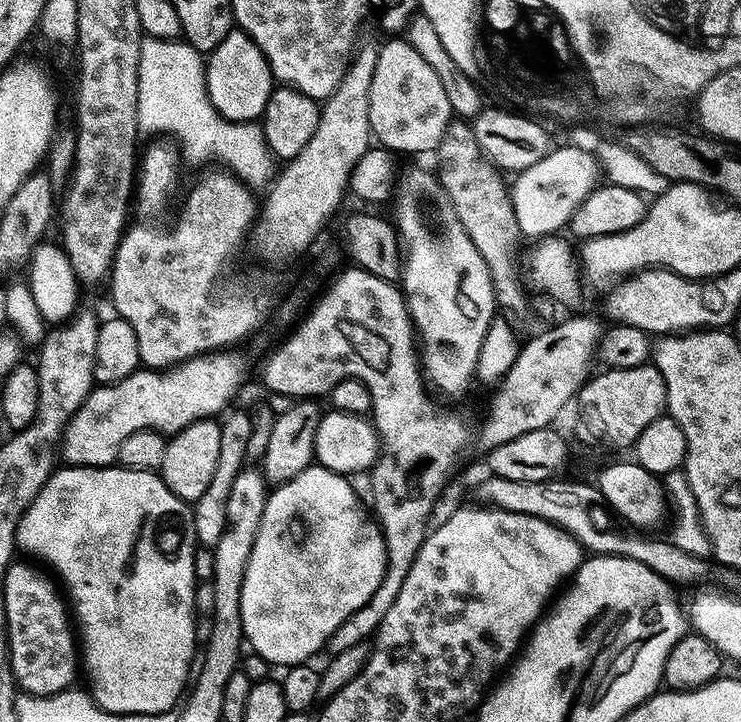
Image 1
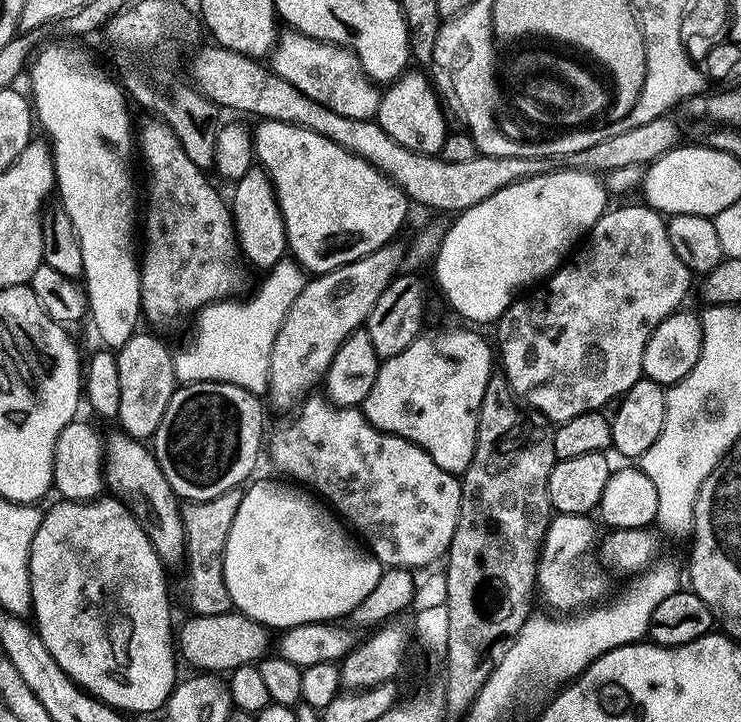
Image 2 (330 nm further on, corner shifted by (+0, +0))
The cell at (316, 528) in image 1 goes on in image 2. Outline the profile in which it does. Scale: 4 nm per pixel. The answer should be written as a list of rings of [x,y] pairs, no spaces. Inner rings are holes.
[[[260,480],[244,488],[244,497],[238,506],[238,514],[234,514],[222,557],[222,588],[232,599],[231,607],[269,630],[336,622],[339,616],[347,617],[366,598],[366,594],[378,586],[382,571],[380,561],[357,543],[353,533],[311,491],[287,483]]]

